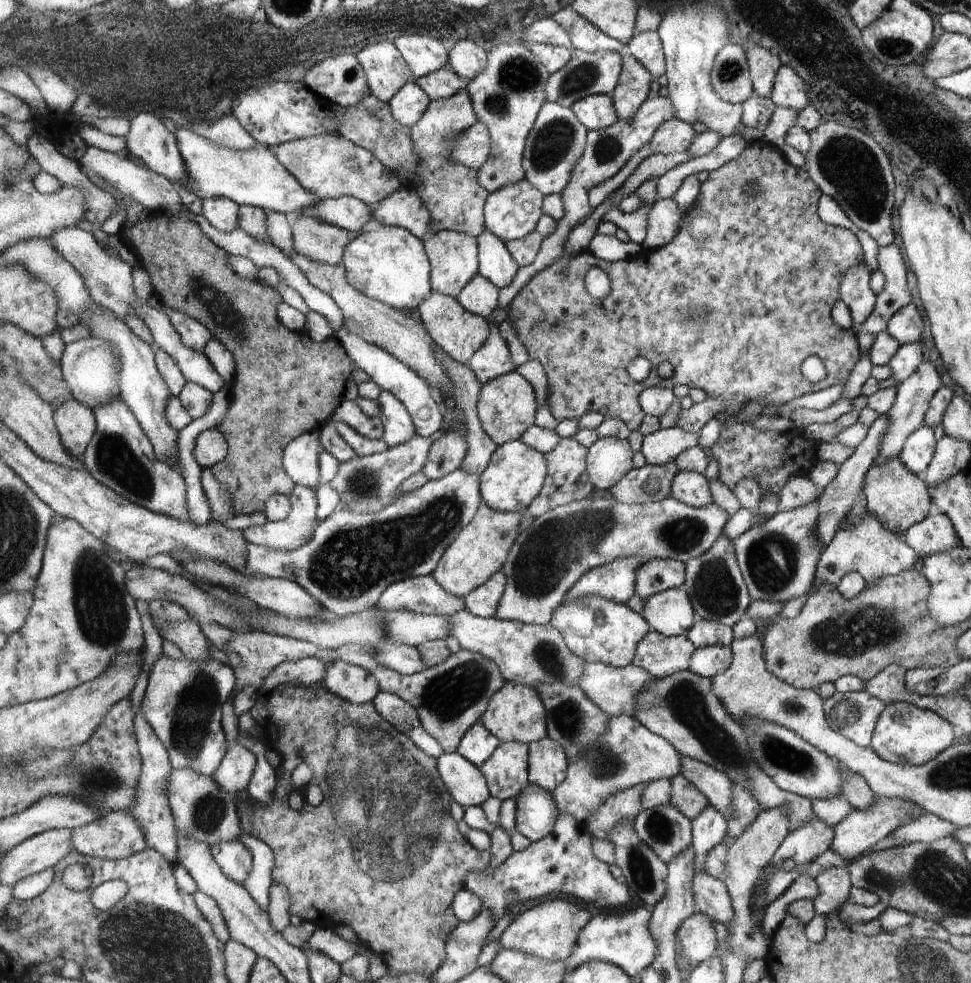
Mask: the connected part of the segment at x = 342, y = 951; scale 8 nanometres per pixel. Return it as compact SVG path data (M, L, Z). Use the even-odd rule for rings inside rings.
M318 928L307 946L330 955L341 966L360 954L357 941L346 940L338 936L333 929Z

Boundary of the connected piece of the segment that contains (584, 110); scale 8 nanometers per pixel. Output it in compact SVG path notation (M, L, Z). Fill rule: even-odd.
M597 94L579 100L572 108L589 131L610 128L618 121L618 112L610 95Z

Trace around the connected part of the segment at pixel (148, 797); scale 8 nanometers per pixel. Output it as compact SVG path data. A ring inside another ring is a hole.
M142 704L134 719L134 726L138 736L138 746L142 755L143 767L138 789L138 800L136 801L136 806L132 807L129 811L143 824L147 847L165 855L174 866L177 866L180 863L178 860L180 848L178 846L178 836L174 826L172 809L166 794L168 779L173 768L172 763L165 746L157 739L155 732L147 723L142 712Z

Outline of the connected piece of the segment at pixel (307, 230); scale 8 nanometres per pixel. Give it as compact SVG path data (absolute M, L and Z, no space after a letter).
M308 213L291 218L295 249L309 259L329 265L342 265L346 247L363 232L344 230Z

